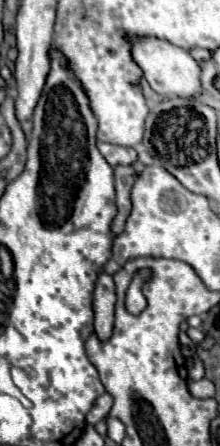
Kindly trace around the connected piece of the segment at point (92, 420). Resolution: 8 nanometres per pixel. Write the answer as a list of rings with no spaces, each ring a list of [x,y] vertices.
[[[102,394],[102,396],[94,402],[92,410],[86,414],[86,422],[88,422],[88,424],[96,424],[96,422],[104,420],[104,418],[108,416],[110,408],[112,408],[112,396],[110,396],[110,394]]]

